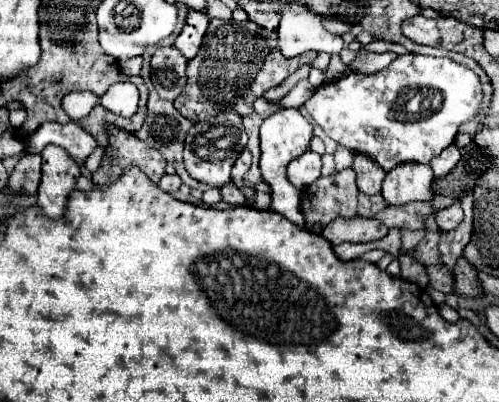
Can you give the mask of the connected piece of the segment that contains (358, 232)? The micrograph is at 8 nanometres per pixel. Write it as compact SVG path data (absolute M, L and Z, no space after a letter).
M354 217L354 219L334 219L322 235L332 243L340 245L344 241L350 243L368 243L386 237L388 227L380 223L378 219L366 219L366 217Z

